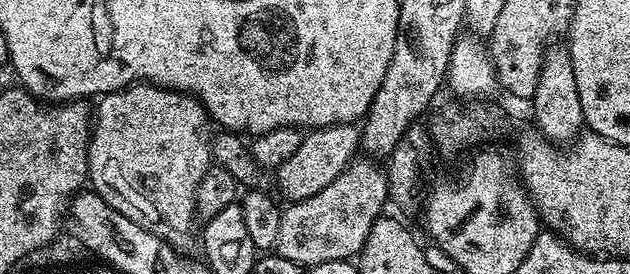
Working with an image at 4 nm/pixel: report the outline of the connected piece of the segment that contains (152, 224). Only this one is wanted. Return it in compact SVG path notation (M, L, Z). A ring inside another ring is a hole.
M146 82L106 93L99 102L93 108L91 141L87 144L90 187L110 208L125 214L125 218L157 234L174 248L188 250L194 244L196 247L195 195L201 178L205 178L213 164L211 140L207 136L209 117L202 102L186 92L159 88L156 84Z

